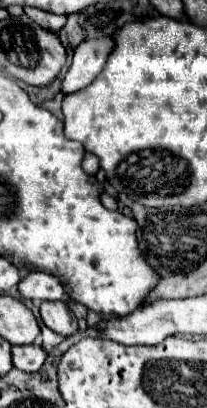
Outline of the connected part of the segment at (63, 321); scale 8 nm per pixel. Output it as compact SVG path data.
M42 302L40 316L48 328L62 336L70 336L78 330L77 318L68 304L62 302Z

